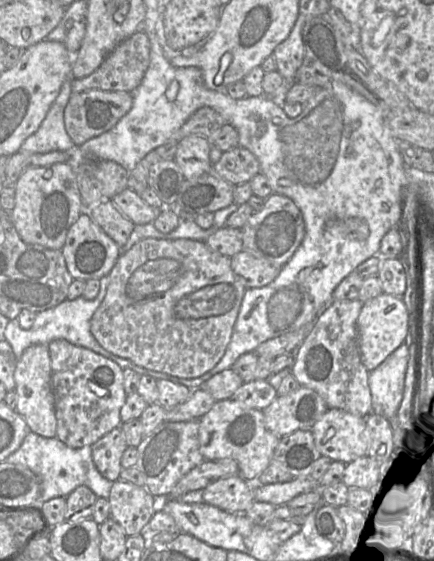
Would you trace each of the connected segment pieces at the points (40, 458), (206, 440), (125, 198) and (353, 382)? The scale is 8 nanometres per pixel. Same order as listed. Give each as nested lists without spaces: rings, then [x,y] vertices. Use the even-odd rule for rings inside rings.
[[[28,432],[21,446],[9,455],[7,462],[22,465],[38,476],[41,484],[40,503],[52,498],[66,498],[78,486],[87,486],[97,498],[108,499],[113,482],[101,475],[94,465],[91,446],[70,448],[57,437],[47,438]]]
[[[233,399],[218,400],[199,422],[200,452],[205,460],[234,459],[241,475],[250,483],[256,483],[259,475],[269,466],[279,437],[264,424],[262,410],[249,408]]]
[[[129,187],[115,195],[112,202],[135,225],[153,223],[162,210],[148,205]]]
[[[332,300],[319,313],[313,329],[295,352],[291,373],[301,386],[316,391],[328,408],[336,408],[366,417],[373,411],[368,385],[369,371],[361,362],[357,319],[363,303],[355,300]]]

